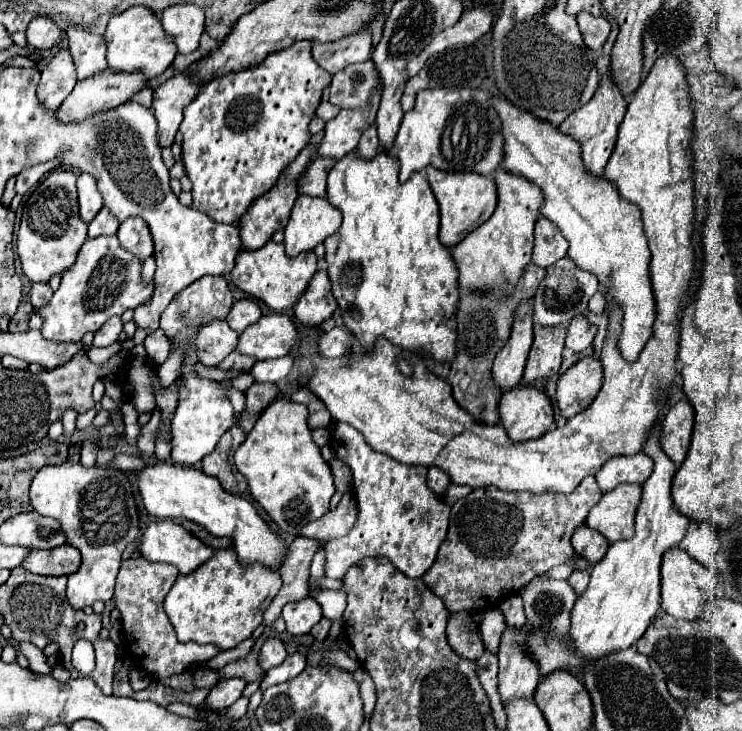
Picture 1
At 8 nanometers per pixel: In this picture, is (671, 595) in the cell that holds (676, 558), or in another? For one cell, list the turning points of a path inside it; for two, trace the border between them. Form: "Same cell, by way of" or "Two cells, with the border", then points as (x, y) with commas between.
Same cell, by way of (673, 577)

